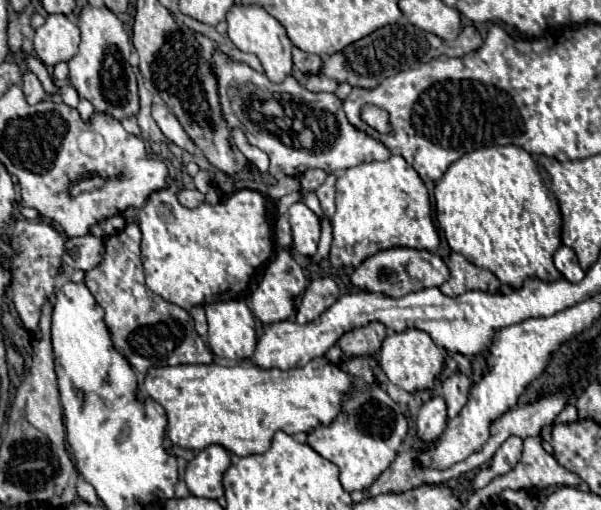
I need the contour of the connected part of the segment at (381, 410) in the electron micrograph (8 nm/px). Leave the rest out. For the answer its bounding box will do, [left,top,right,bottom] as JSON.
[307,356,407,492]

